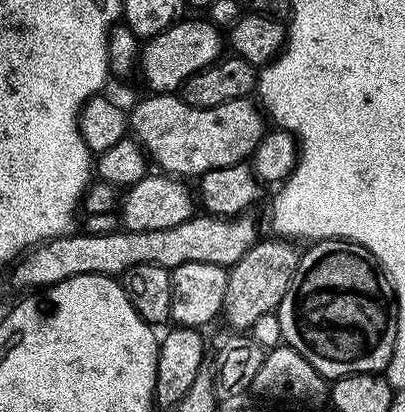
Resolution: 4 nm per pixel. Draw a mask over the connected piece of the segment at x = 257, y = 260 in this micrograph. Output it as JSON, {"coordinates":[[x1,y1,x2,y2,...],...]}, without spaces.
{"coordinates":[[283,237,270,238,260,238,227,272,227,292,221,319,232,327,232,332,250,332,253,321,265,317,265,313,270,311,278,312,285,289,296,282,295,270,300,256,300,252,295,251,296,244]]}

